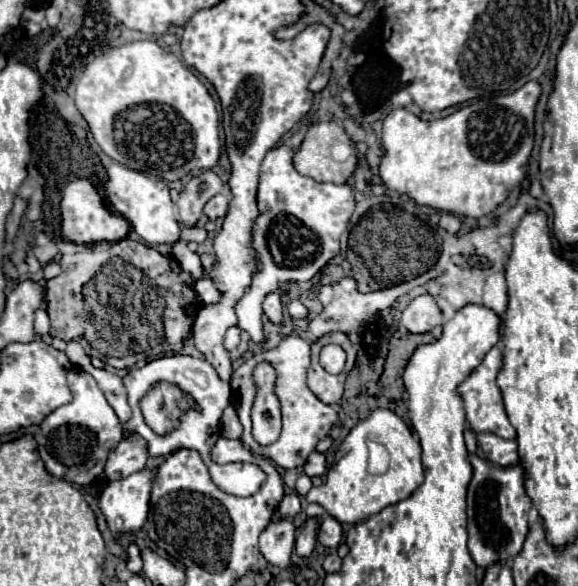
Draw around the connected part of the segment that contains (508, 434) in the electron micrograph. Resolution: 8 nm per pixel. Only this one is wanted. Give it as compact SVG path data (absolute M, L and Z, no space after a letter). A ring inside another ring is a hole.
M492 347L482 363L466 377L466 381L458 387L458 395L462 397L464 401L464 411L466 411L466 419L470 423L470 427L476 431L476 433L482 433L482 431L488 431L488 433L496 433L500 435L502 439L516 439L516 429L512 427L512 423L508 421L508 415L504 411L504 403L502 403L502 395L500 395L500 389L496 385L496 375L502 367L502 351L498 347Z

